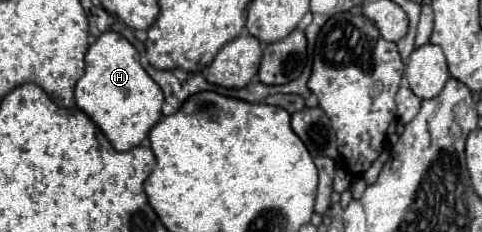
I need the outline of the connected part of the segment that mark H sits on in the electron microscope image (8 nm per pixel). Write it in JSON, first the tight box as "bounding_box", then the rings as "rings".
{"bounding_box":[75,32,165,152],"rings":[[[103,32],[85,54],[85,74],[75,86],[75,102],[109,138],[113,148],[123,152],[149,136],[149,130],[161,120],[165,100],[157,82],[143,70],[139,52],[119,32]]]}

